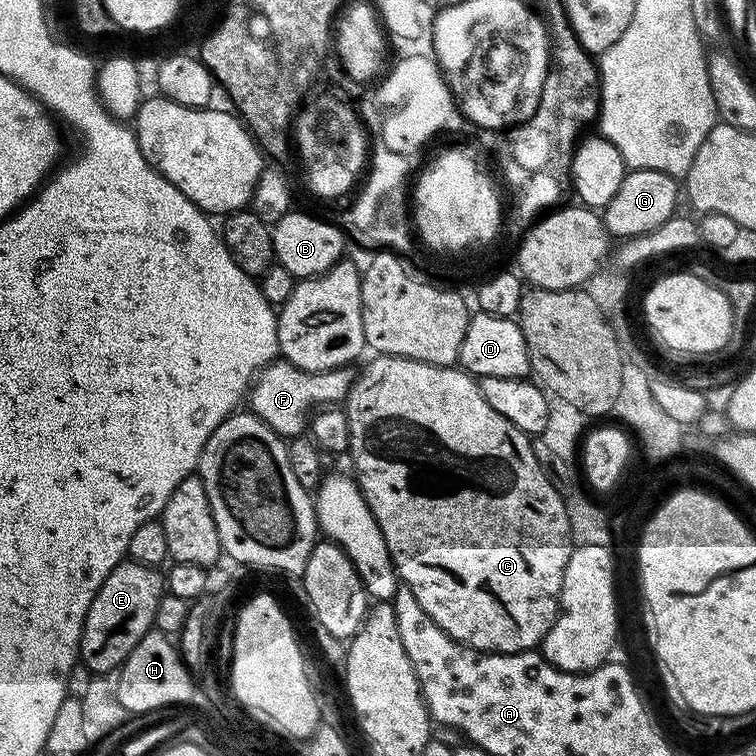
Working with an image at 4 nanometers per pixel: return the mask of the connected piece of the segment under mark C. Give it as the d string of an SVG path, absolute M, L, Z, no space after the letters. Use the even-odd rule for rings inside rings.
M376 354L371 358L373 360L358 372L348 391L347 455L352 456L352 464L356 467L354 479L382 530L382 538L386 538L386 546L392 565L396 567L397 577L402 581L403 587L409 588L414 598L418 598L418 606L422 606L422 610L430 614L433 622L446 630L446 634L450 634L450 638L458 643L477 648L480 652L527 652L535 649L543 641L544 635L556 620L556 613L560 611L562 578L566 574L566 562L570 562L574 545L570 522L567 521L565 497L560 497L559 490L552 485L553 477L541 466L538 458L534 458L529 433L514 426L514 422L502 418L498 410L490 407L490 402L482 398L479 383L459 367L443 368L437 364L427 364L401 356Z

